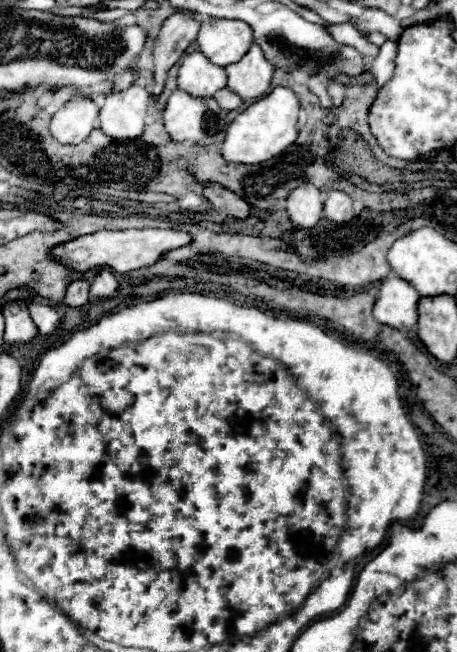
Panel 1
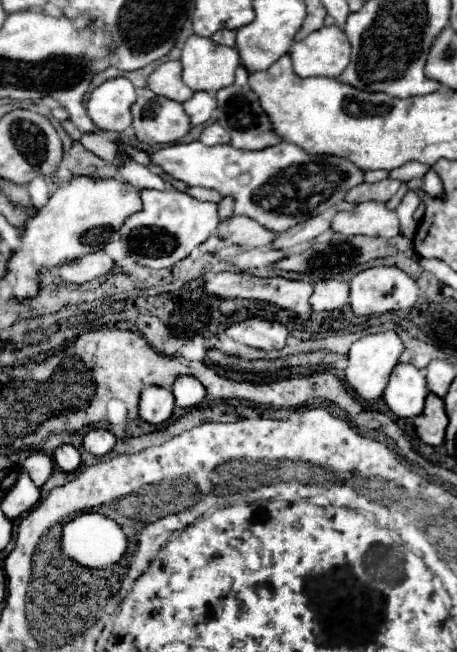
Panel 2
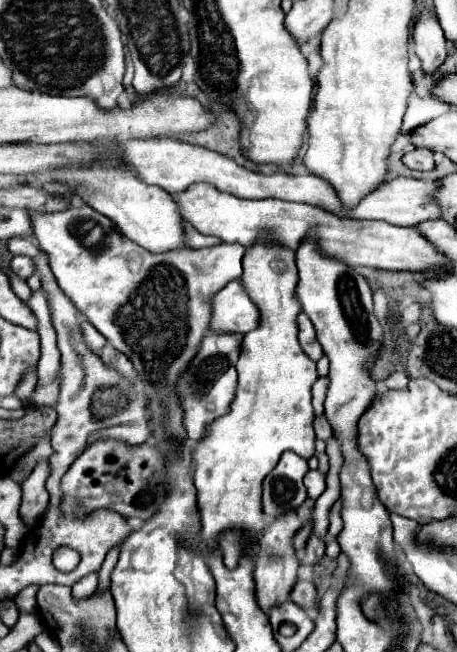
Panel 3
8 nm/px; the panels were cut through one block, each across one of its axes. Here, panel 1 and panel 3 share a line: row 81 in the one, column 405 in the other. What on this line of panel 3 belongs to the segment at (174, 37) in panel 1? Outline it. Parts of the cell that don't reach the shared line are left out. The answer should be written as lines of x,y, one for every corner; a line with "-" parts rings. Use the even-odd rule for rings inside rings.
412,148
402,156
402,162
410,168
410,170
432,170
434,168
434,160
432,160
432,150
426,148

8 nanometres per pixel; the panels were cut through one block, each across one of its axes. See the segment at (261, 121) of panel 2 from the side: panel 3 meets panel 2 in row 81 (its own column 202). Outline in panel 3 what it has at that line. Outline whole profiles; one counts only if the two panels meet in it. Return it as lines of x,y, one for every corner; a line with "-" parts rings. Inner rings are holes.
184,224
184,226
186,226
186,246
188,248
206,248
206,246
216,246
216,244
222,242
216,236
204,236
204,234
200,234
190,224

